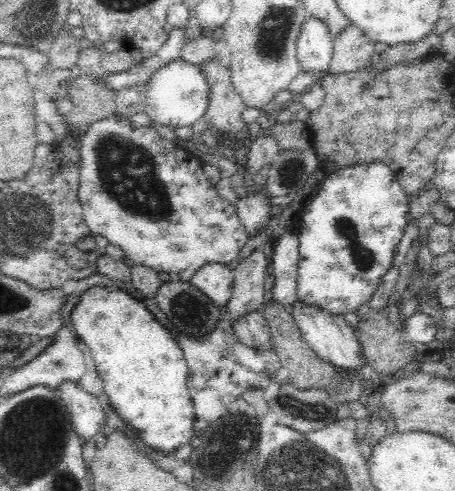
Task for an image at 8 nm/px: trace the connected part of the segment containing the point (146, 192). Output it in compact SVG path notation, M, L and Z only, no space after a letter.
M116 113L112 117L101 118L91 122L85 131L75 134L71 140L78 150L79 161L79 181L77 195L80 206L84 214L86 226L92 233L103 236L109 244L118 244L121 246L125 257L130 258L135 266L144 265L154 269L154 271L164 270L169 272L174 278L181 281L188 281L189 278L202 266L211 262L230 263L230 261L244 248L244 244L249 239L246 227L242 225L241 219L238 217L236 204L230 204L222 199L216 190L216 187L210 183L208 176L204 174L204 163L192 153L179 148L175 141L162 138L157 131L151 126L136 126L128 117L120 116Z

